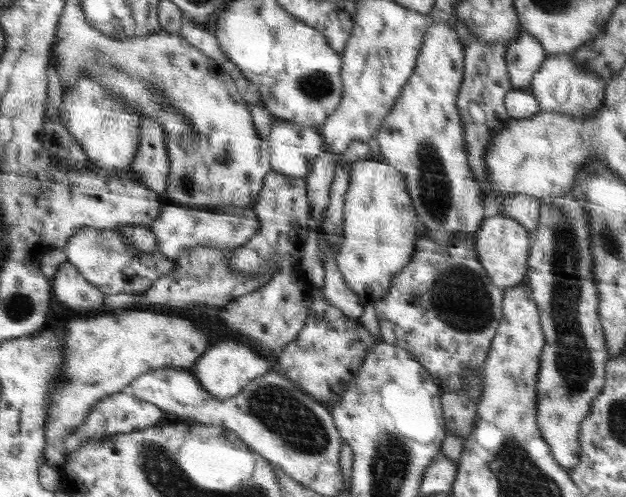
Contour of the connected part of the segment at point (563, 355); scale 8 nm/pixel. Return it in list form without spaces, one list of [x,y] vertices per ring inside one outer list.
[[[571,193],[541,199],[539,225],[532,234],[527,258],[529,270],[525,281],[531,299],[539,310],[539,321],[545,339],[536,385],[537,425],[554,460],[567,471],[572,470],[580,460],[581,422],[589,414],[594,398],[597,398],[605,385],[605,366],[609,359],[598,314],[600,297],[594,285],[594,260],[587,214],[579,203],[580,199],[579,195],[571,196]]]

